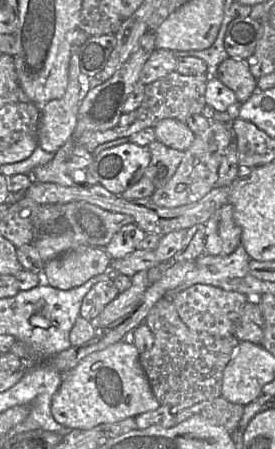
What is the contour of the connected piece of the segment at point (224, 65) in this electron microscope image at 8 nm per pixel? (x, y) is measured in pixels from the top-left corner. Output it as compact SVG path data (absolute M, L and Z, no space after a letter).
M228 57L218 66L217 78L234 91L239 105L257 90L257 79L250 71L247 59Z

